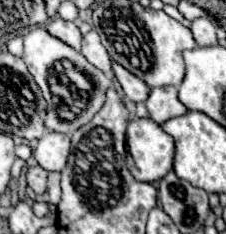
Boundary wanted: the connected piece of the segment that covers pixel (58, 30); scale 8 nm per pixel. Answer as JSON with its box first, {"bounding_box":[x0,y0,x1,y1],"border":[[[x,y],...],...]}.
{"bounding_box":[47,16,81,50],"border":[[[57,16],[57,18],[49,20],[47,32],[53,34],[55,38],[63,40],[65,44],[69,44],[69,46],[75,48],[75,50],[81,48],[81,32],[79,32],[79,28],[75,26],[75,22],[69,22],[69,20],[63,20],[63,18]]]}

